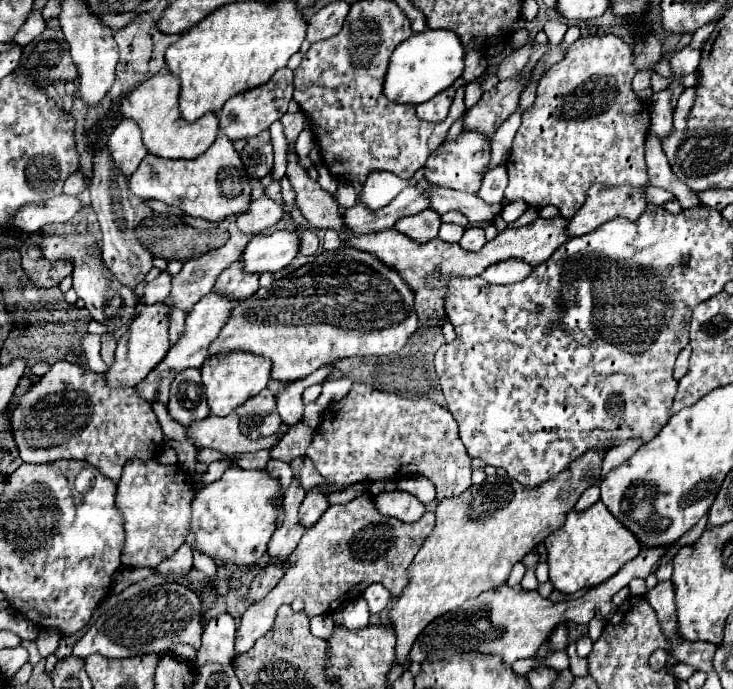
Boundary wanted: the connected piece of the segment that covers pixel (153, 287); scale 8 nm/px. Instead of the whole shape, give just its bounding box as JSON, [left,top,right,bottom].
[145,272,171,304]

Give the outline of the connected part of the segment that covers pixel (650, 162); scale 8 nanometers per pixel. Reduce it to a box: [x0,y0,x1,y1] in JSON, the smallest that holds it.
[645,132,699,208]

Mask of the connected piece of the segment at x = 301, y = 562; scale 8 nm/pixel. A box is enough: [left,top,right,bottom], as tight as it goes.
[235,496,433,656]

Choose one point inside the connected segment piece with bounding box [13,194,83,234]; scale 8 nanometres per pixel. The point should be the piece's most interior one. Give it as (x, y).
(32, 217)

